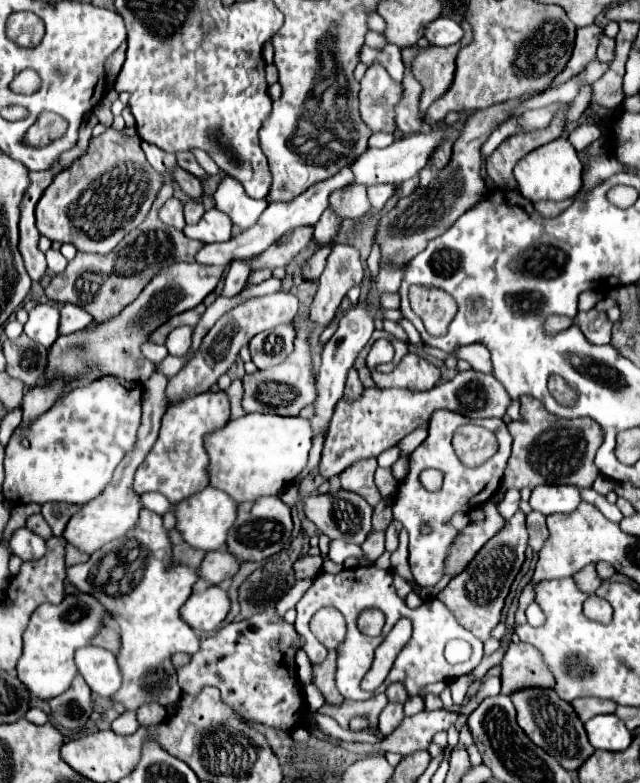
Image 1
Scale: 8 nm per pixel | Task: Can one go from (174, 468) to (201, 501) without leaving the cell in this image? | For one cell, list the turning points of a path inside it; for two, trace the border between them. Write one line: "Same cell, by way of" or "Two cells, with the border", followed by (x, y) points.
Two cells, with the border (140, 495), (156, 492), (166, 496), (171, 503), (176, 503), (180, 502), (181, 499), (192, 497), (196, 492), (203, 490), (209, 485)

